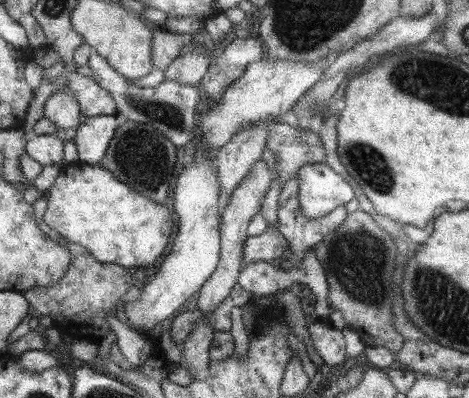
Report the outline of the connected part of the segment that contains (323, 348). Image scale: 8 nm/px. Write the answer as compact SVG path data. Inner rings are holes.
M303 315L313 347L323 363L328 366L337 365L345 360L345 345L341 339L341 330L333 329L329 325L314 321L313 316Z

